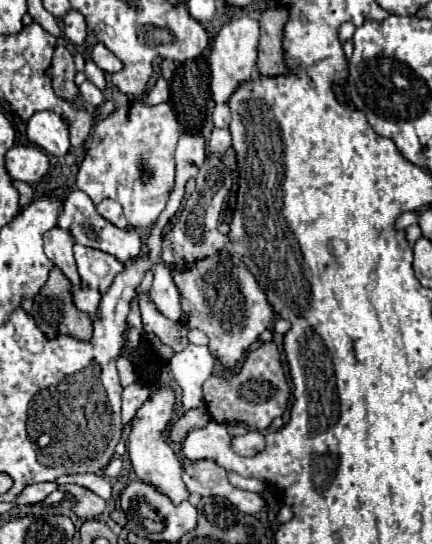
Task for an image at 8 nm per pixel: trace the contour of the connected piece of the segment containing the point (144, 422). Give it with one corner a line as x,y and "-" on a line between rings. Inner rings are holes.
151,389
151,397
137,409
137,415
133,419
131,435
129,435
129,459
133,465
135,475
143,483
151,483
153,487
159,487
163,495
167,495
173,503
183,503
189,499
189,491
181,479
183,465
173,453
173,449
167,445
165,431
171,425
175,417
175,393
171,389

